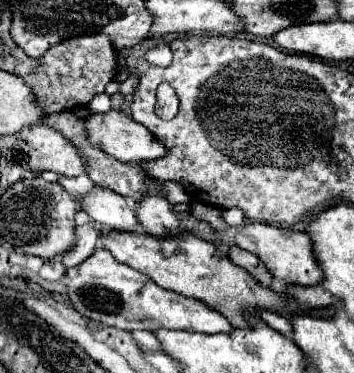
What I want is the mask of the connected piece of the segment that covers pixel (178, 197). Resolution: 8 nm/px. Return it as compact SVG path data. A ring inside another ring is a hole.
M168 181L168 183L164 183L164 187L166 187L166 199L172 205L176 205L176 203L190 203L190 195L186 195L182 185Z

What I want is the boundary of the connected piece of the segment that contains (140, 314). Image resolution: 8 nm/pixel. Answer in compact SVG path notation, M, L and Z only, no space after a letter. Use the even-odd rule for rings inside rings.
M96 249L92 257L78 265L76 277L68 281L68 297L74 309L94 321L112 325L124 331L158 331L158 329L180 329L200 333L230 333L234 327L218 311L204 301L180 295L170 289L162 289L148 275L130 269L130 265L118 263L106 249Z

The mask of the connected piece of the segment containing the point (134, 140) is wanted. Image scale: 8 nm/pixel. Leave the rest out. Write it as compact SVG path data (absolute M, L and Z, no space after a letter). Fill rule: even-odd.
M110 111L110 113L94 113L86 117L86 129L88 129L88 139L94 147L106 151L114 159L122 163L144 163L144 161L154 161L162 159L166 155L166 147L162 147L162 141L146 127L136 123L134 119L126 117L122 111Z

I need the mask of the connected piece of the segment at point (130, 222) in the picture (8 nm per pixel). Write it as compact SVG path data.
M100 189L96 195L88 195L80 199L82 209L100 225L118 229L118 231L138 231L138 215L130 201L126 201L122 195Z

